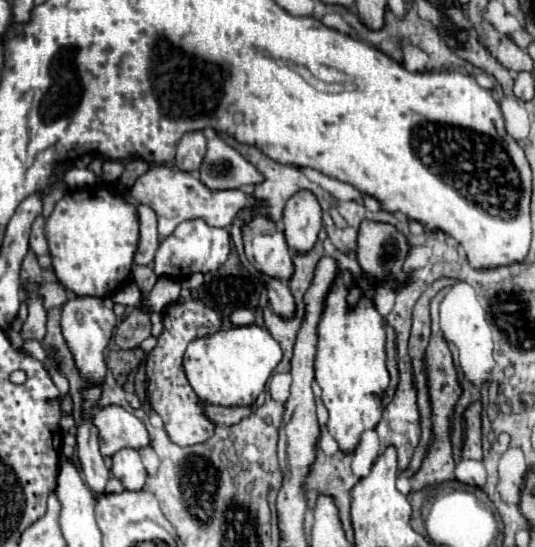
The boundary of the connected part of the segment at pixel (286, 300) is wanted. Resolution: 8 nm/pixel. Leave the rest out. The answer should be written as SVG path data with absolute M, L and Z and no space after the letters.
M267 279L265 289L269 295L269 303L273 307L273 313L277 313L281 317L293 317L295 303L293 303L293 295L291 295L289 287L285 285L285 281L283 279Z

